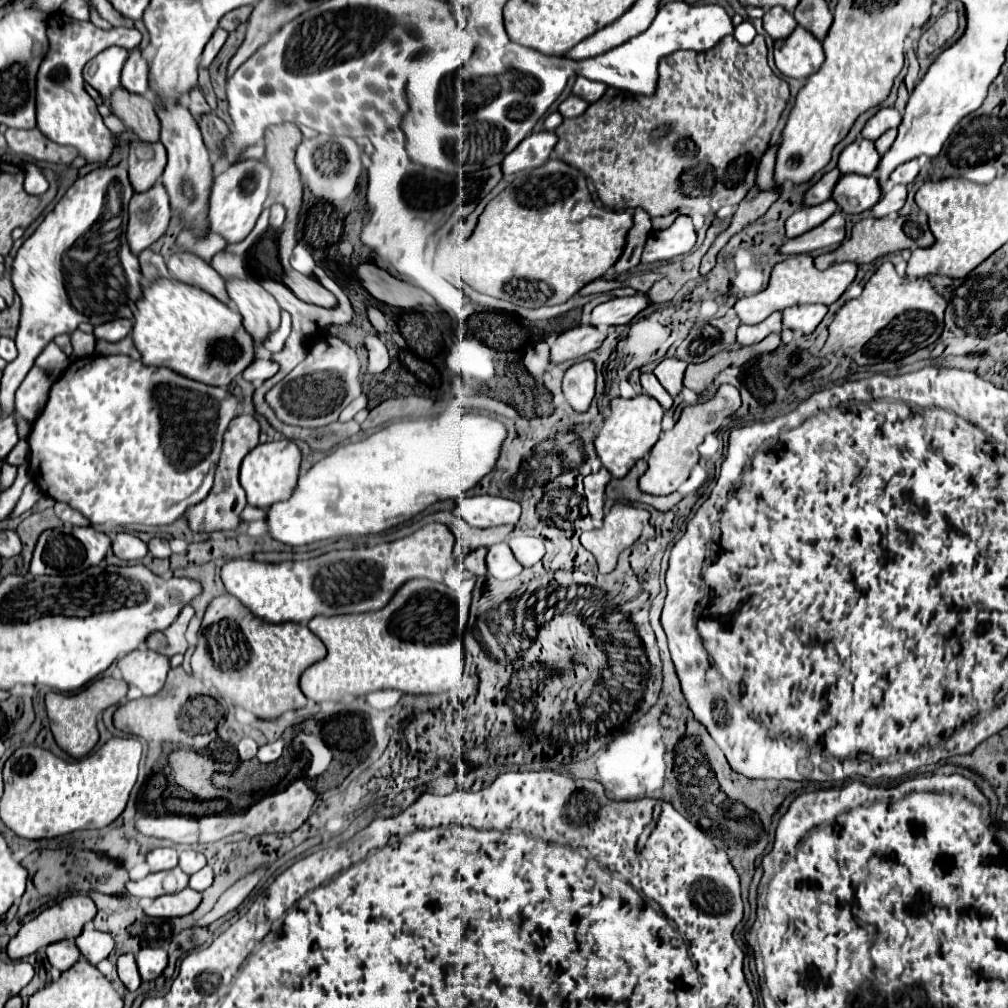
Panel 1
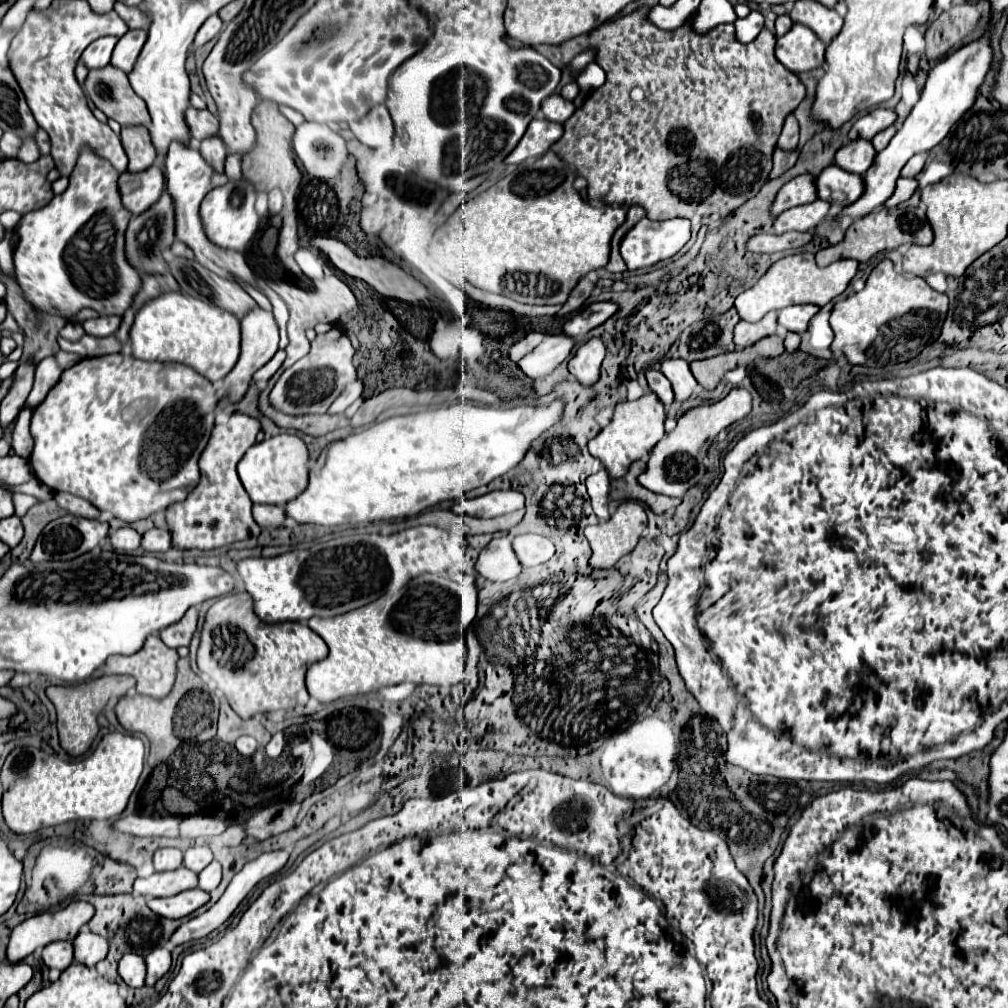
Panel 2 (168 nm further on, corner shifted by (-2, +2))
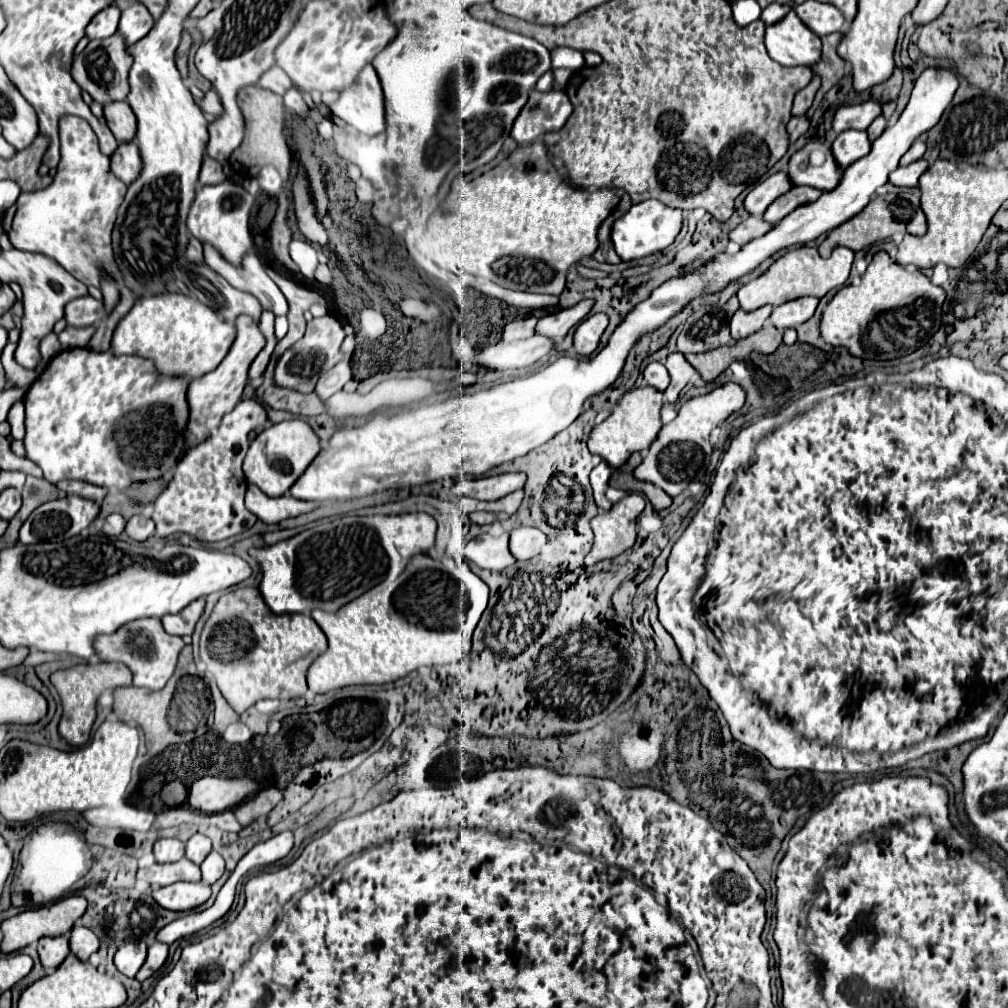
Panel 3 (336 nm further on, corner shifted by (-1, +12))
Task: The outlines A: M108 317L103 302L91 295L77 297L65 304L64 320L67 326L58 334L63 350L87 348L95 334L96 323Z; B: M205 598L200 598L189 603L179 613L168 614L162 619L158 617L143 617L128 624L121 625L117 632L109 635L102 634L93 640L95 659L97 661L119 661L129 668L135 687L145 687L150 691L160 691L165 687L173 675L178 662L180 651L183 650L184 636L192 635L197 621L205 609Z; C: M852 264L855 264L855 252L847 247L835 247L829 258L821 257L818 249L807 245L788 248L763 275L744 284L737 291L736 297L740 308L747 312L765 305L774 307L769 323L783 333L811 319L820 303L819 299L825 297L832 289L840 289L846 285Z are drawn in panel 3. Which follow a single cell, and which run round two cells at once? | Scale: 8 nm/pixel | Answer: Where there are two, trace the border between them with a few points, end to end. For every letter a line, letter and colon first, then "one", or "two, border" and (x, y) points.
A: two, border (67, 326), (81, 326), (95, 326)
B: two, border (161, 619), (162, 627), (167, 632), (182, 637)
C: two, border (819, 298), (805, 295), (792, 298), (774, 308)

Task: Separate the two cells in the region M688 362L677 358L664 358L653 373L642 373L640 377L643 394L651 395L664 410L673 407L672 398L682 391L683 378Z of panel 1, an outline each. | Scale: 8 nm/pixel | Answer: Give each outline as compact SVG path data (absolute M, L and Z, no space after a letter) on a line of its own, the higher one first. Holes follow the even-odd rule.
M675 357L664 358L663 361L658 363L656 369L653 370L658 381L660 381L671 397L679 395L682 388L685 387L683 385L683 378L688 364L688 362L681 361L681 359Z
M642 373L640 377L641 386L643 387L643 394L651 395L654 397L658 403L662 406L664 410L671 409L673 407L673 402L668 391L664 389L658 378L653 373Z

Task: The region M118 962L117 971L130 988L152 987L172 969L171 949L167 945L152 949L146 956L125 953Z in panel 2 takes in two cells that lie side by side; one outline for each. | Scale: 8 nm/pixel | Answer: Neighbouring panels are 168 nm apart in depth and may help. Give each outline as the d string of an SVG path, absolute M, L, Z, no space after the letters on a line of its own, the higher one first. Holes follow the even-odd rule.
M167 945L152 949L145 956L146 975L145 985L152 987L169 970L172 969L171 949Z
M125 953L118 962L117 971L124 983L130 988L140 988L145 985L145 956L137 953Z

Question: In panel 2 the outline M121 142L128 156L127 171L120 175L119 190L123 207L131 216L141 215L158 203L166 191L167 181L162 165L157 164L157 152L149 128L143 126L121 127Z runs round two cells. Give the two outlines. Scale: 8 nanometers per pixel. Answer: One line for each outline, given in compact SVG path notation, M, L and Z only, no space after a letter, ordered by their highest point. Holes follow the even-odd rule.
M143 126L121 128L121 142L129 161L127 170L130 173L138 173L156 164L157 152L149 128Z
M154 164L147 168L146 171L130 173L129 170L120 175L119 190L123 207L131 216L141 215L142 212L148 211L154 204L158 203L162 194L165 193L167 181L163 173L162 165Z

